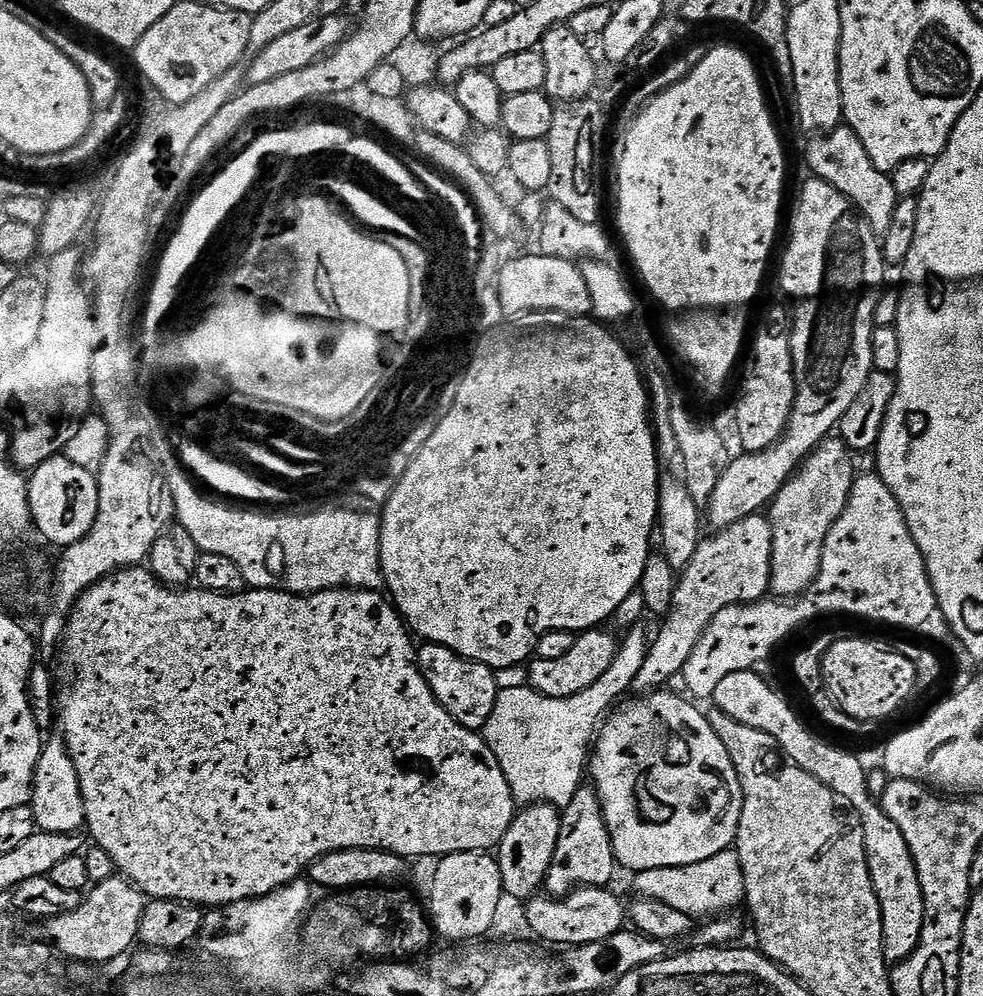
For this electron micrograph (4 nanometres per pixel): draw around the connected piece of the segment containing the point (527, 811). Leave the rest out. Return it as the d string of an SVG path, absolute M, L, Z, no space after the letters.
M530 804L517 811L512 825L506 830L498 845L502 886L507 895L510 894L514 899L524 902L535 897L544 888L554 850L558 846L560 813L561 809L555 808L553 804Z

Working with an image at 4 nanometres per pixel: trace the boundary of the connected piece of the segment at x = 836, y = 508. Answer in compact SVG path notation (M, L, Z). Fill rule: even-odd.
M829 438L804 461L795 476L782 486L767 509L768 521L772 523L772 587L771 591L780 598L799 598L812 587L820 573L824 543L840 515L846 510L846 502L852 493L858 469L852 465L853 453L839 438Z

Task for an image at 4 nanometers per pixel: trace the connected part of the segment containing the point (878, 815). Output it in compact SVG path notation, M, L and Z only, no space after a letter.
M753 670L722 678L711 703L730 714L734 722L762 730L764 735L772 739L777 749L781 748L792 759L789 761L795 767L818 778L818 782L826 785L838 798L844 799L845 796L848 799L847 807L858 817L858 823L864 830L870 882L874 882L874 894L878 894L879 908L882 910L884 957L890 966L904 963L912 956L921 940L922 926L925 924L925 898L922 896L922 882L918 882L916 863L910 854L906 838L902 838L902 830L894 826L892 819L884 813L877 801L876 804L872 801L863 762L858 757L827 744L822 737L815 736L800 721L799 714L788 705L787 698L782 693L775 692L758 673L759 671Z

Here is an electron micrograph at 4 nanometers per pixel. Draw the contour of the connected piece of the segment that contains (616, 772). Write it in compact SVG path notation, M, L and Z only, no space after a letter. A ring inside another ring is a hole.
M657 690L617 703L603 721L590 752L590 784L595 788L596 796L602 806L602 814L612 839L616 863L621 869L629 868L629 873L632 874L659 868L690 866L694 862L706 862L706 858L714 858L714 854L729 851L736 843L738 820L742 818L740 806L744 802L744 793L740 790L738 770L734 770L734 762L730 758L726 746L722 746L722 738L718 738L718 734L714 734L714 726L710 726L707 715L703 711L700 713L695 708L697 705L691 699L683 700L682 697L675 696L674 693L668 691Z

